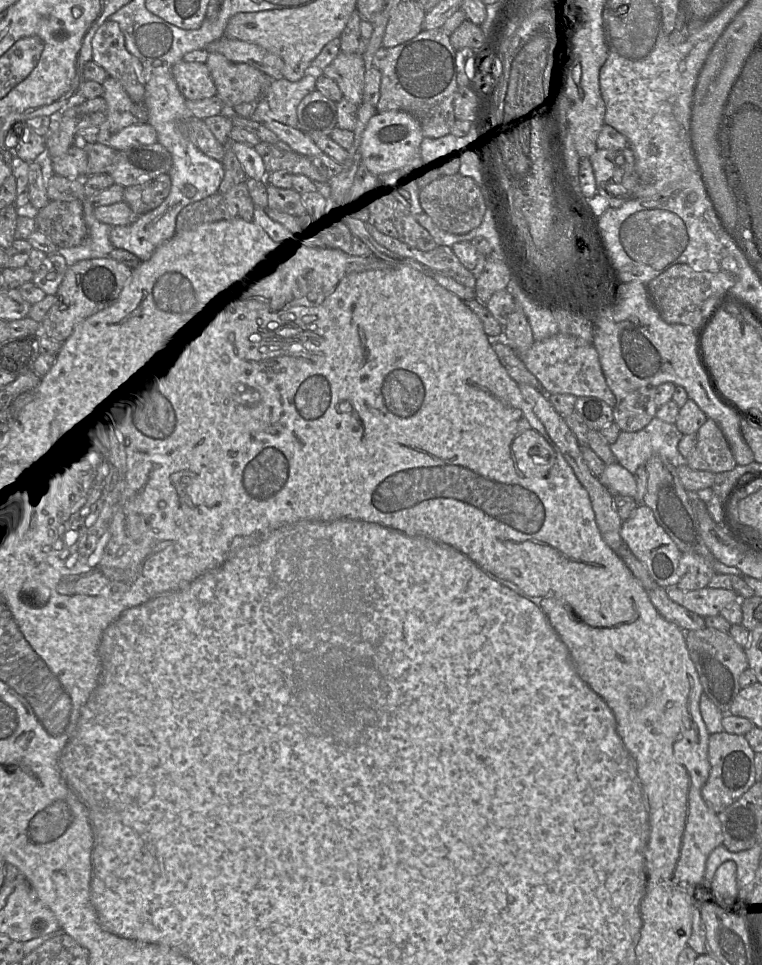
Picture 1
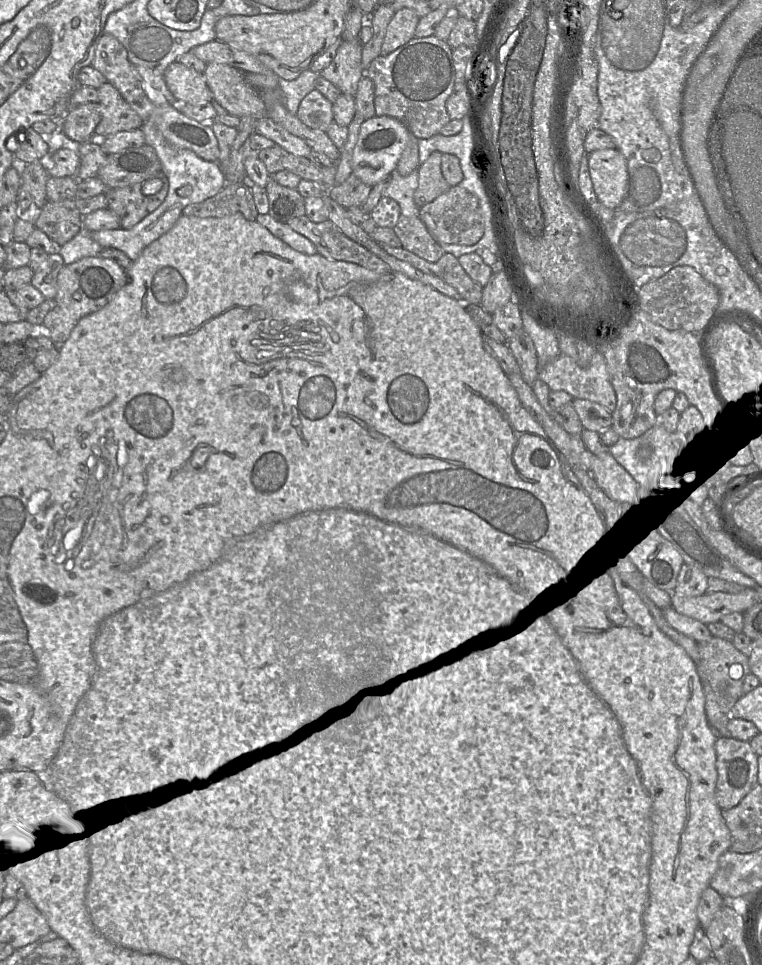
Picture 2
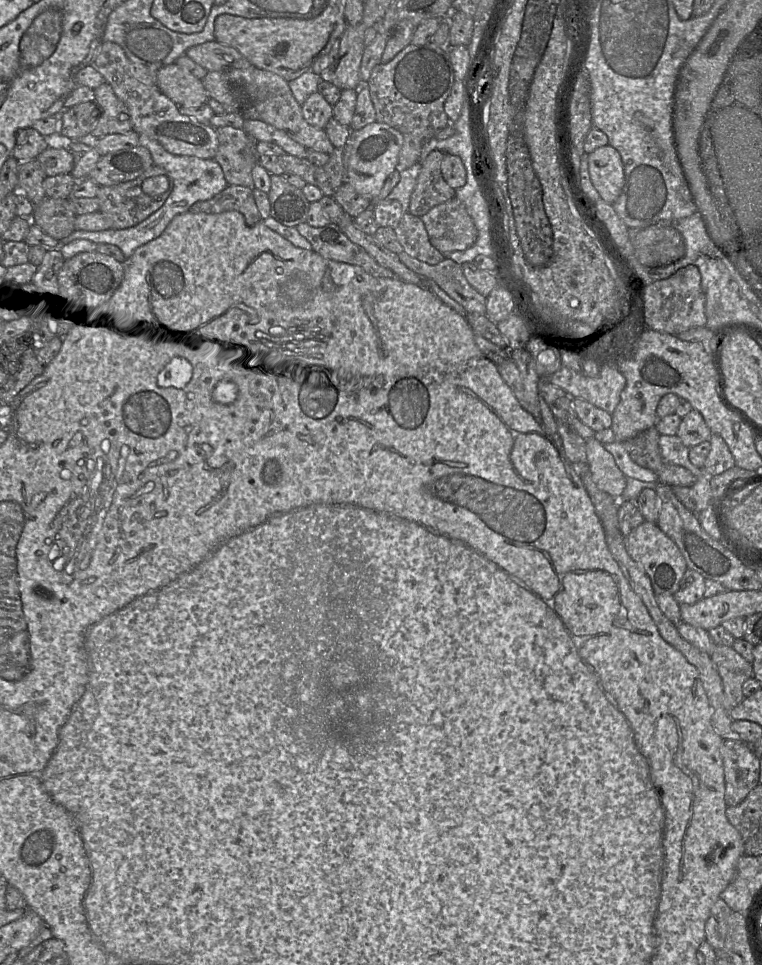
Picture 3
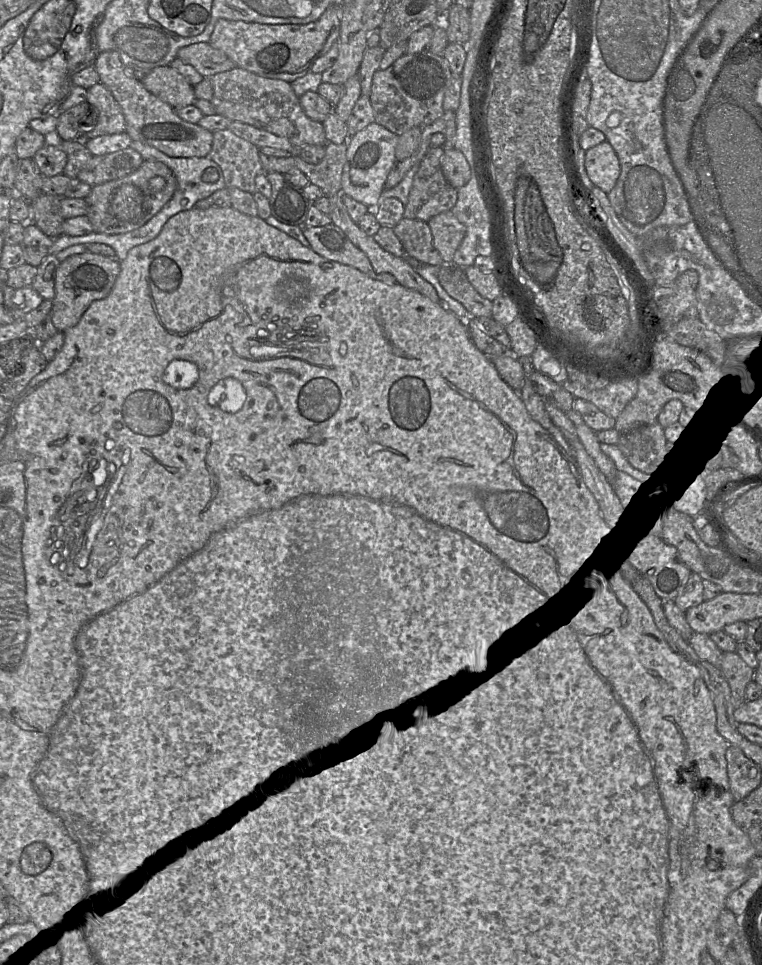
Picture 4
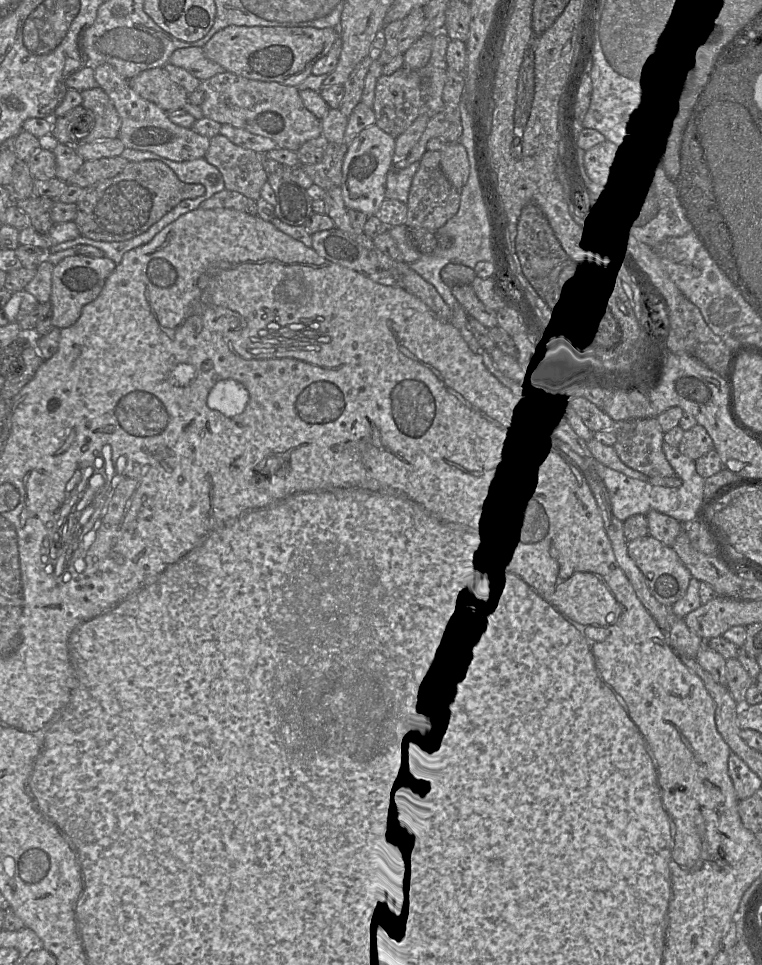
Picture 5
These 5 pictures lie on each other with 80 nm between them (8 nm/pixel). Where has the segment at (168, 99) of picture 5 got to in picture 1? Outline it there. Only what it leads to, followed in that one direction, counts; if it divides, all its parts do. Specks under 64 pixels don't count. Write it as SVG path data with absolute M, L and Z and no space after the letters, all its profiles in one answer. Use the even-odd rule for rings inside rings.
M179 61L172 67L173 78L187 101L216 96L217 89L205 63Z

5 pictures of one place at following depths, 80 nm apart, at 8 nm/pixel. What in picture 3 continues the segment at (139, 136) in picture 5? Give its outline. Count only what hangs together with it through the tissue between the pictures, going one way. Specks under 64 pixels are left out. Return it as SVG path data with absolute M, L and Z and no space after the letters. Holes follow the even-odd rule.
M103 41L92 65L127 107L133 126L132 130L138 135L144 134L157 141L171 154L213 159L218 149L216 128L181 114L179 106L156 86L147 86L136 80L129 71L129 63L124 50L117 43Z

